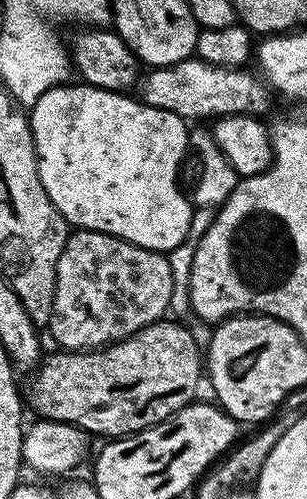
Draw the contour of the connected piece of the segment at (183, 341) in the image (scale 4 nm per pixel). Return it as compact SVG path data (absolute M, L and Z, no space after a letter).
M162 319L143 327L135 335L114 345L88 351L53 351L36 366L33 382L27 389L27 405L46 421L65 421L78 425L94 438L116 439L130 437L160 421L166 421L175 411L190 404L197 393L197 384L203 381L203 349L197 346L193 333L177 321Z

